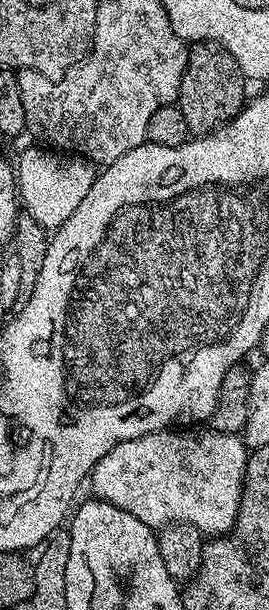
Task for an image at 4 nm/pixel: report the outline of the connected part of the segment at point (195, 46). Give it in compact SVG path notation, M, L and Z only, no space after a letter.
M195 42L190 45L177 103L181 114L185 114L185 122L189 122L192 137L205 136L208 132L222 128L227 121L240 112L249 96L249 92L243 89L243 84L245 85L245 77L241 74L241 66L237 66L237 62L233 58L233 54L229 54L229 50L210 42Z

